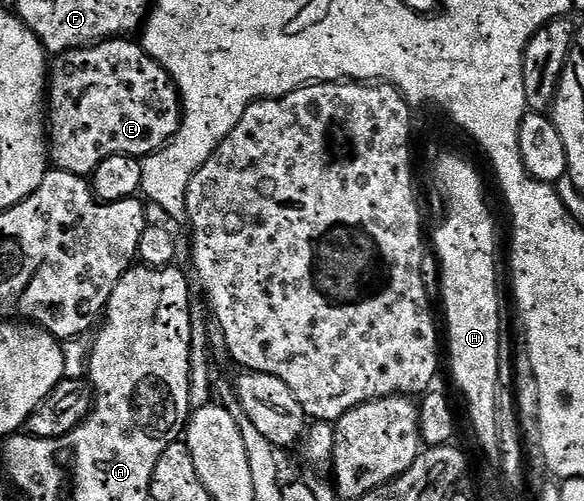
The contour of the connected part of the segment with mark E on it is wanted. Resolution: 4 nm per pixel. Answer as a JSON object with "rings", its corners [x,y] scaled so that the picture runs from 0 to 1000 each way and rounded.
{"rings":[[[185,78],[164,82],[161,90],[140,90],[135,98],[120,98],[92,116],[84,138],[84,321],[92,335],[110,337],[135,353],[149,353],[180,317],[193,309],[221,309],[240,317],[253,313],[271,297],[279,295],[303,269],[307,251],[313,246],[313,214],[307,200],[307,182],[293,164],[293,152],[284,146],[267,122],[245,100],[243,88],[224,84],[224,78]]]}

